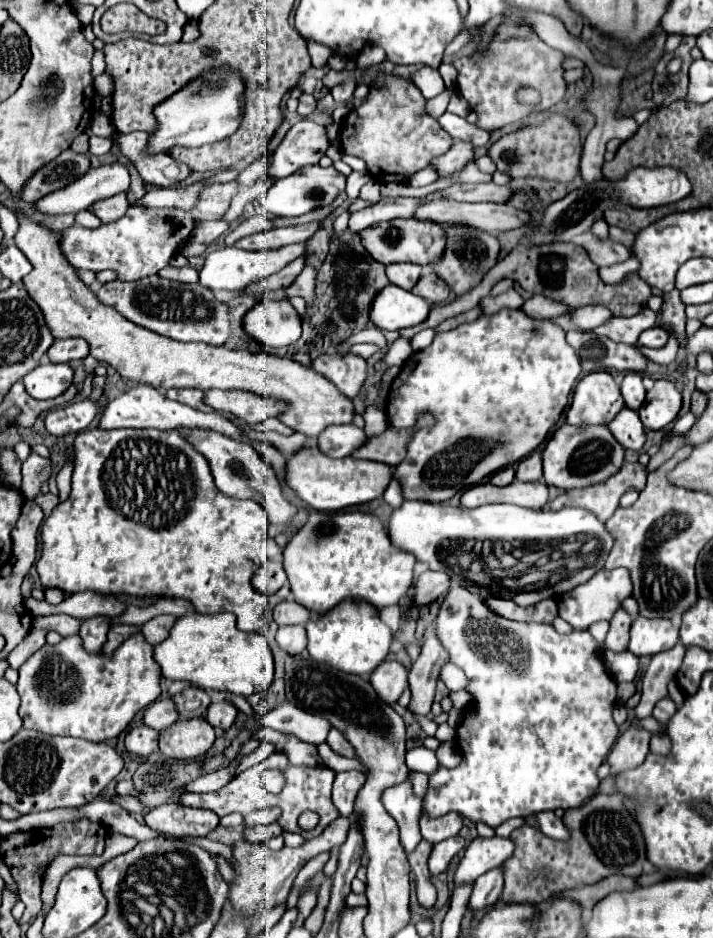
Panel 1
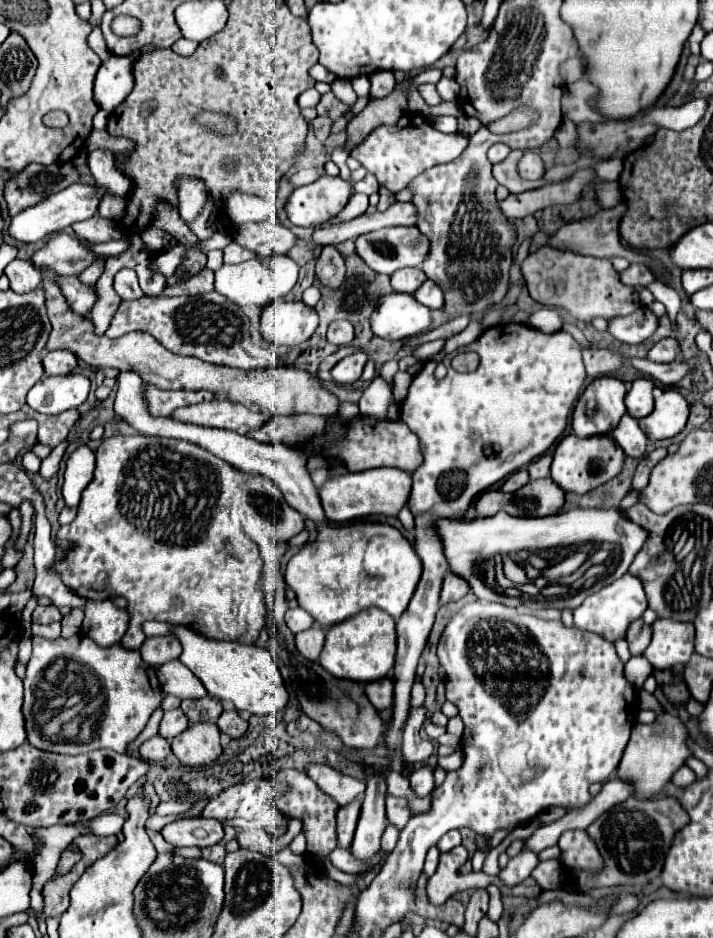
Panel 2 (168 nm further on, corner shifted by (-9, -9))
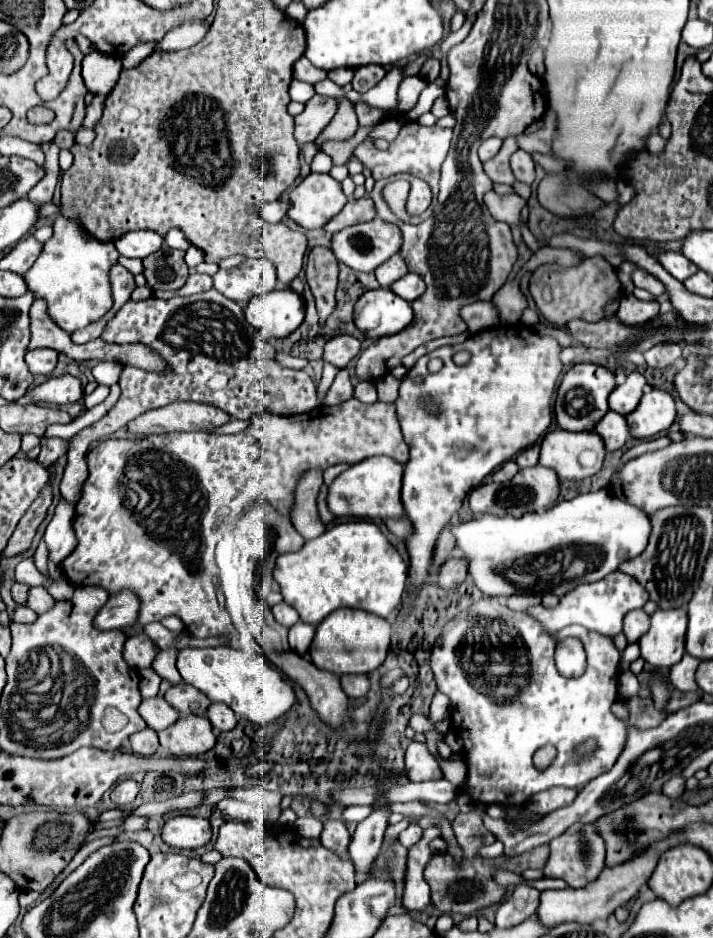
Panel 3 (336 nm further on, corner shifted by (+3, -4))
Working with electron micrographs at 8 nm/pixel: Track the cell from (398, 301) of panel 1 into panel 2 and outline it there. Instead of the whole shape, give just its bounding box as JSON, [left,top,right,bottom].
[370,292,432,340]

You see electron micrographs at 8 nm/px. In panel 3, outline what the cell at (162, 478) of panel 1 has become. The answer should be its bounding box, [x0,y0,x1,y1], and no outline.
[62,399,410,649]

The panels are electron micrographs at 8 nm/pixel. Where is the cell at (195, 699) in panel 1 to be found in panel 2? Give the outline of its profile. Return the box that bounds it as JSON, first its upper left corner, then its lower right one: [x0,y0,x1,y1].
[182,698,222,724]

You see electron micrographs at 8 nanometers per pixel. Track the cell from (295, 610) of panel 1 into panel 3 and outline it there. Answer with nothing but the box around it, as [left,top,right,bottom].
[272,603,300,627]

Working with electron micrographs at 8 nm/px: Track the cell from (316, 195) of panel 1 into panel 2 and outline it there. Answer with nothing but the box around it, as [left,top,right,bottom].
[284,174,350,228]

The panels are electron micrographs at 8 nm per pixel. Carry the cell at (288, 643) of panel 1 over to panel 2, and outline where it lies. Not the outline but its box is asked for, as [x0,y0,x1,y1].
[296,628,324,660]

